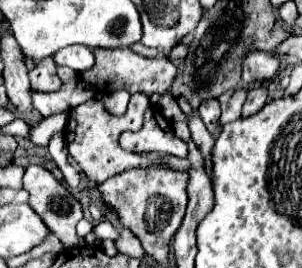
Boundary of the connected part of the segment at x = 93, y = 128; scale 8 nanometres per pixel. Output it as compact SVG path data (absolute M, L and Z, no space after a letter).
M132 95L130 97L130 103L128 103L128 111L122 115L122 117L112 117L104 111L104 107L96 101L86 101L78 107L74 107L70 111L70 117L68 117L68 125L66 125L66 145L70 147L68 151L72 151L72 145L74 145L74 161L78 163L80 171L94 183L102 183L104 179L120 173L120 171L126 171L126 169L132 169L132 167L146 167L153 163L164 164L170 169L178 169L178 171L189 171L190 163L187 159L174 157L165 153L146 153L146 155L138 155L138 153L130 153L130 151L124 151L120 145L118 145L118 135L122 131L132 131L132 129L140 129L142 127L142 117L144 117L144 111L150 107L150 99L146 95Z

